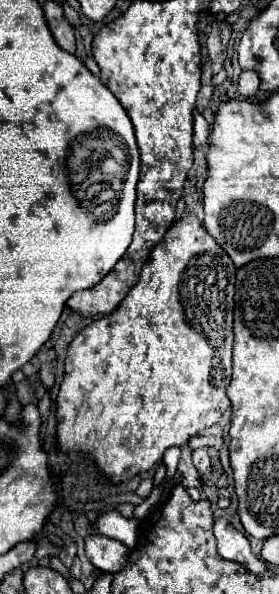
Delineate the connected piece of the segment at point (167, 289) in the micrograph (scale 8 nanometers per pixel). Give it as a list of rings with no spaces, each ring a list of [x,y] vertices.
[[[184,214],[176,224],[172,224],[158,242],[150,254],[150,258],[144,262],[138,282],[130,288],[126,298],[120,302],[120,306],[104,316],[94,320],[90,326],[86,326],[70,344],[68,358],[64,366],[64,380],[60,384],[60,394],[56,400],[56,444],[58,450],[72,456],[90,456],[94,464],[100,470],[100,478],[112,484],[128,482],[136,474],[150,470],[150,460],[154,458],[154,464],[162,460],[162,454],[170,446],[184,446],[192,436],[200,434],[202,430],[210,428],[220,420],[224,410],[230,406],[230,398],[226,396],[226,388],[230,384],[232,374],[232,310],[234,310],[234,274],[236,266],[232,264],[230,256],[212,240],[212,236],[206,234],[200,220],[192,214]]]

